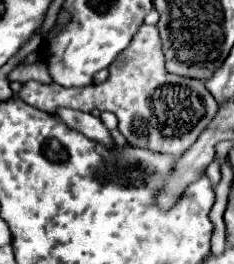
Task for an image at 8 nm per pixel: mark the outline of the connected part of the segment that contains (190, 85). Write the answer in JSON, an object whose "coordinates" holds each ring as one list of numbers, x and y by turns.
{"coordinates":[[142,24,130,46,118,54,108,70,108,80,98,86,90,84,84,88,64,88,54,82,40,84,30,80,22,84,16,96,48,114,56,114,58,108,72,108,80,112,92,112,94,108,108,110,118,116,118,130,132,146,176,158,180,158,196,142,200,132,208,126,218,110,218,102,206,90,204,82,166,72,160,36,154,26]]}

